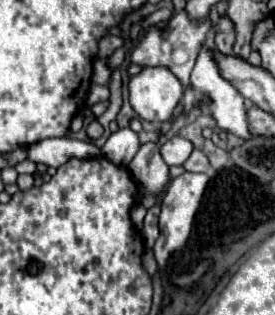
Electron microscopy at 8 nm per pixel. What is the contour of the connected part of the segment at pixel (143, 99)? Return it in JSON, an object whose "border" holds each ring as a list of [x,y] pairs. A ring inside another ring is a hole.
{"border":[[[143,68],[129,80],[129,102],[141,120],[171,120],[181,96],[183,86],[167,68]]]}

